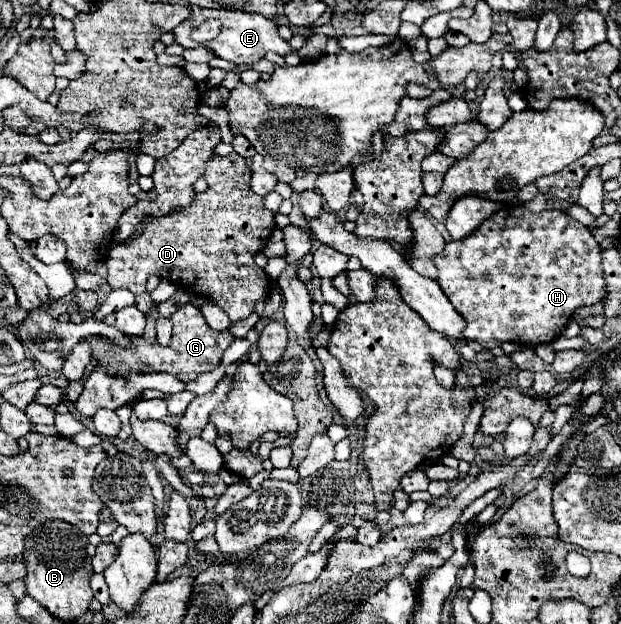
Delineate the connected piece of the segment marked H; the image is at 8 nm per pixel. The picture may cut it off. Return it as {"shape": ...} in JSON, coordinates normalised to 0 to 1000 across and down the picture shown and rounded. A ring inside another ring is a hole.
{"shape":[[[842,327],[810,330],[768,362],[762,375],[717,391],[713,404],[700,407],[694,417],[707,433],[704,452],[710,465],[752,516],[746,545],[771,548],[778,558],[797,558],[810,548],[862,558],[890,548],[929,494],[955,490],[971,481],[974,446],[968,433],[968,394],[958,388],[948,365],[900,337],[858,343]]]}

